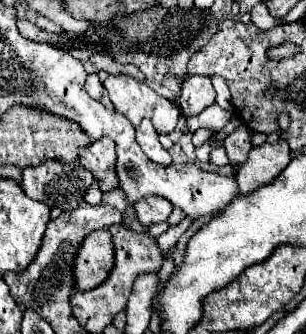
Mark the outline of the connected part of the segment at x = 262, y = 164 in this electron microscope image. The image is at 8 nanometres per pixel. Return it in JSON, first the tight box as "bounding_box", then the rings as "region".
{"bounding_box":[236,140,290,194],"region":[[[286,140],[262,144],[252,148],[246,164],[236,170],[236,182],[242,194],[248,194],[264,184],[270,184],[290,162],[290,148]]]}

